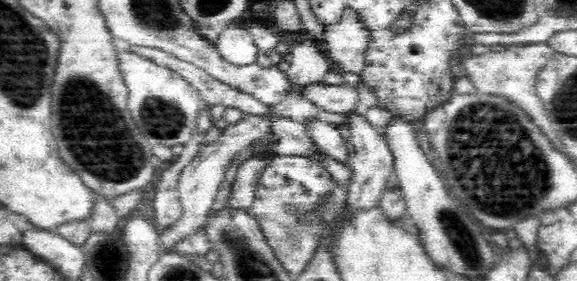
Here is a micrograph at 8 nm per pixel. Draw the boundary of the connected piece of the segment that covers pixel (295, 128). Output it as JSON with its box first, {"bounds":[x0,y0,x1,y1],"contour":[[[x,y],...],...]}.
{"bounds":[269,120,317,156],"contour":[[[278,120],[272,134],[281,137],[280,143],[269,149],[272,155],[312,156],[317,149],[308,137],[307,129],[298,123],[291,123],[290,120]]]}

